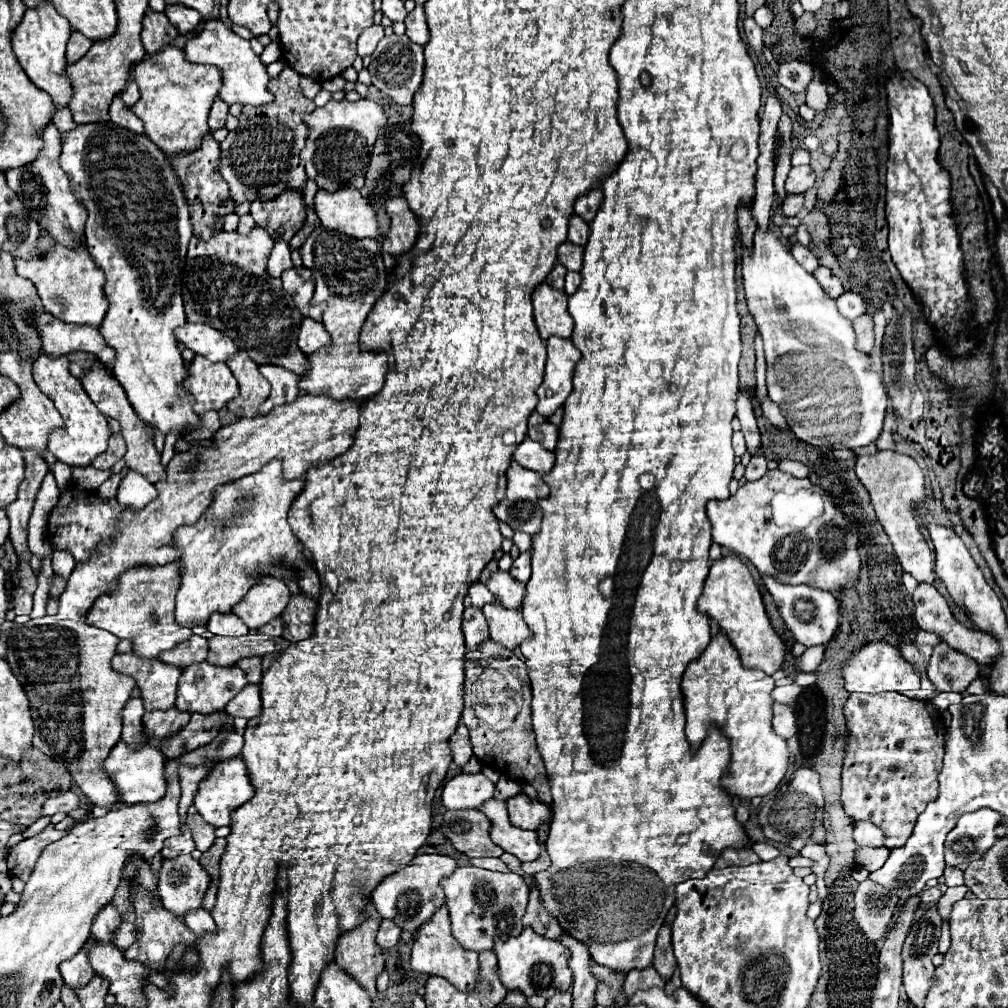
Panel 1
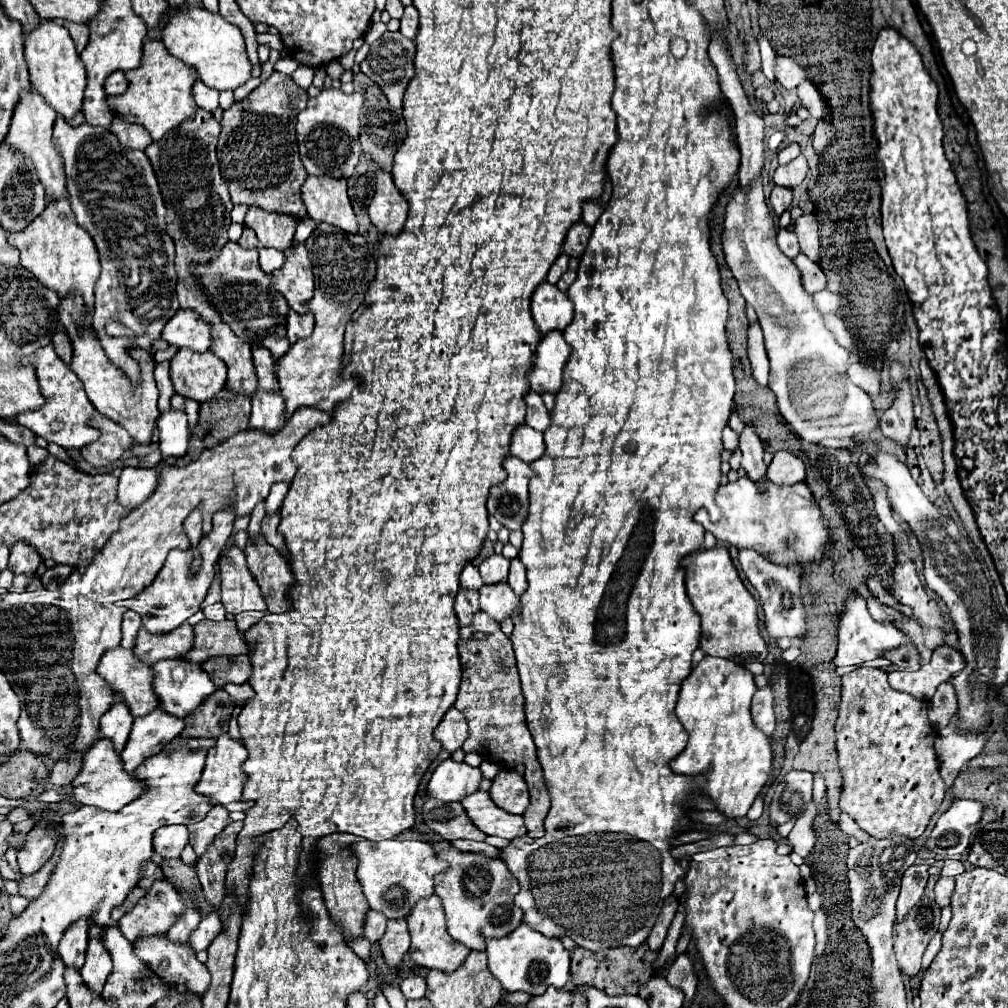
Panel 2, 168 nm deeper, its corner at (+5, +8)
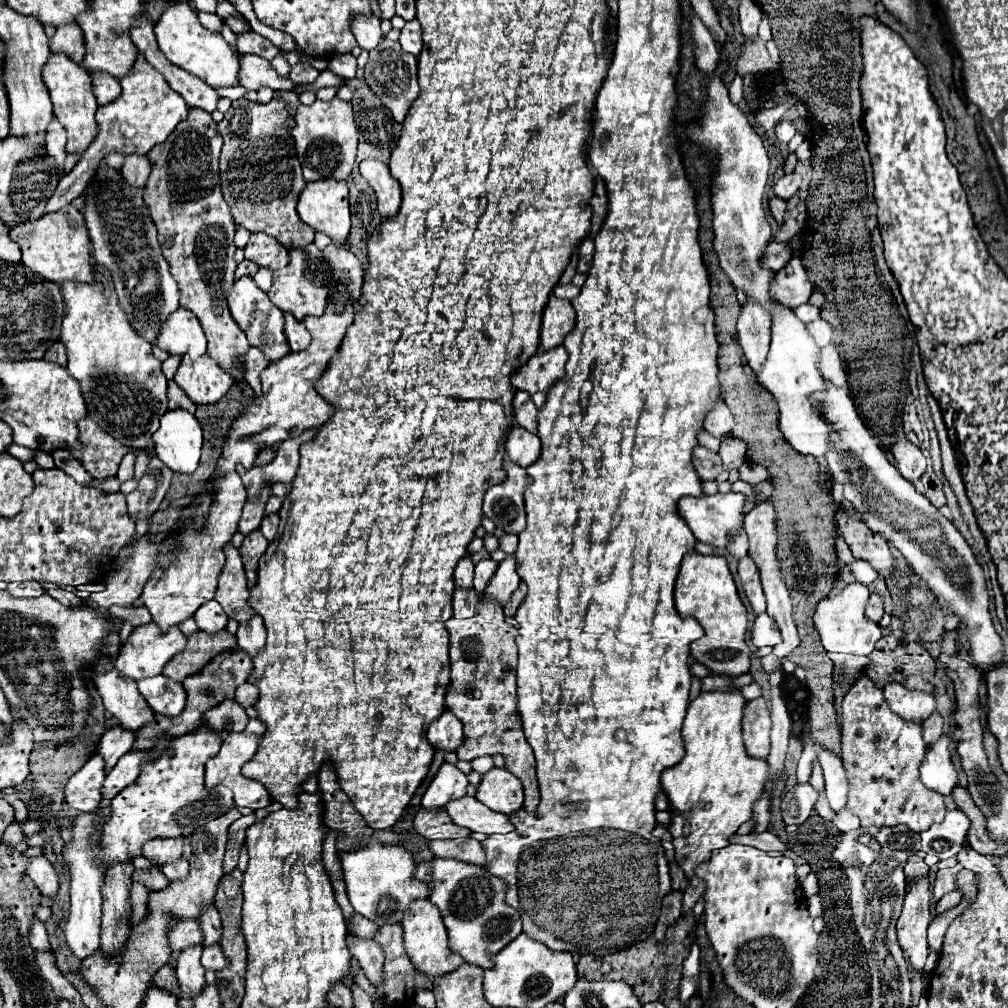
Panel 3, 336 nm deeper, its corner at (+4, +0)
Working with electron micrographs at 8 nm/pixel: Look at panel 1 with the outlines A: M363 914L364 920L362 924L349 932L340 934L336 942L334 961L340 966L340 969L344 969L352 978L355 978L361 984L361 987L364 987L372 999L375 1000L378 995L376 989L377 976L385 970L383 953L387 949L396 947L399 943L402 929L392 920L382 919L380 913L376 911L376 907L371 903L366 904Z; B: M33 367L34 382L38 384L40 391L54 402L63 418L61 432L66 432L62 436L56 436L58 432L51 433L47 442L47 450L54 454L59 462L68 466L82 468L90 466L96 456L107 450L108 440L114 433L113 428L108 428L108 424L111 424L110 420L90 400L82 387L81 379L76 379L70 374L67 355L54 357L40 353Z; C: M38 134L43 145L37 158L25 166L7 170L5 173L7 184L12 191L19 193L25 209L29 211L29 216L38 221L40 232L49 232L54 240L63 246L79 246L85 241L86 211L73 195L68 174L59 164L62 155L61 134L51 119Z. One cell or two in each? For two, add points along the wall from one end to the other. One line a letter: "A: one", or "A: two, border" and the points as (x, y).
A: two, border (382, 919), (377, 927), (375, 942), (383, 951)
B: one
C: one

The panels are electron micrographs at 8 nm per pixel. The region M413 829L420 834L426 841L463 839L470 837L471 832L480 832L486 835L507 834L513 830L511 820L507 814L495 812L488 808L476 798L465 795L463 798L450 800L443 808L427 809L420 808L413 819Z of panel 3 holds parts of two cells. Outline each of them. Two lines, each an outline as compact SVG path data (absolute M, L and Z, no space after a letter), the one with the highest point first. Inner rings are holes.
M468 795L460 799L450 800L444 808L454 824L468 828L474 833L500 835L513 830L507 814L495 812L476 798Z
M420 808L413 819L413 829L426 841L463 839L471 836L471 830L457 826L448 816L445 808Z

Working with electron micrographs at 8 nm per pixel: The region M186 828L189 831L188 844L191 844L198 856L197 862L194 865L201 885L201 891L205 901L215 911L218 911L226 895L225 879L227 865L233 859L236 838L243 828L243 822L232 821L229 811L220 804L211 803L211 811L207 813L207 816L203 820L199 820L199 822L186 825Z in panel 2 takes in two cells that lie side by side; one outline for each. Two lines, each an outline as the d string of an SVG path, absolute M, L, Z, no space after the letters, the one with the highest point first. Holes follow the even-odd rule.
M211 803L211 811L199 822L186 825L189 831L188 844L200 857L216 836L231 823L230 812L222 805Z
M231 821L224 830L215 837L206 848L206 852L198 857L195 865L201 891L215 911L220 910L225 899L225 879L227 865L236 848L236 838L243 828L242 821Z

